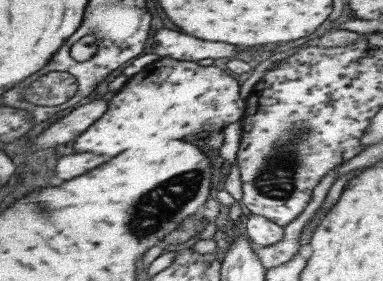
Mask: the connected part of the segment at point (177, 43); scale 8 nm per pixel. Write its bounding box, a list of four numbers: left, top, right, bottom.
[154,29,236,61]

